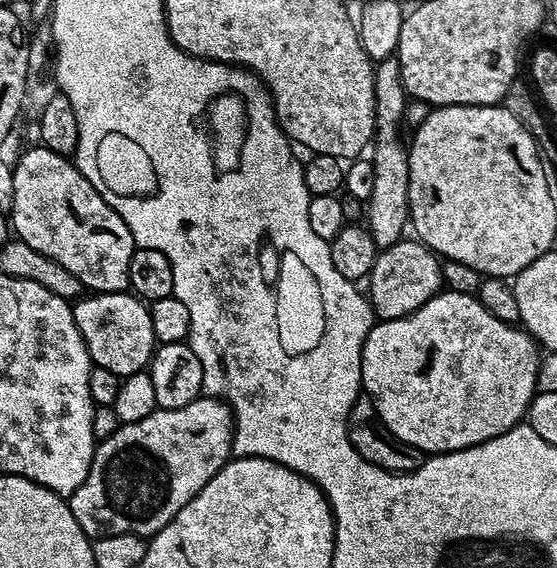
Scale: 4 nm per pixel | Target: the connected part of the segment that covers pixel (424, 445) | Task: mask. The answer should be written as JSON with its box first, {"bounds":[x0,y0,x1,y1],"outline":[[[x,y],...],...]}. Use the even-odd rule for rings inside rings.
{"bounds":[362,290,540,454],"outline":[[[443,290],[438,295],[424,302],[420,310],[416,310],[412,315],[395,320],[378,320],[371,328],[368,338],[364,342],[362,351],[362,388],[365,395],[370,397],[374,403],[374,411],[382,424],[394,437],[408,446],[418,448],[423,454],[441,454],[443,452],[455,452],[471,448],[477,444],[488,442],[500,434],[504,434],[508,429],[514,428],[517,424],[523,423],[526,410],[534,401],[538,387],[538,366],[540,363],[539,345],[533,336],[521,327],[505,324],[500,318],[496,318],[483,306],[477,295],[469,292],[452,292]]]}

